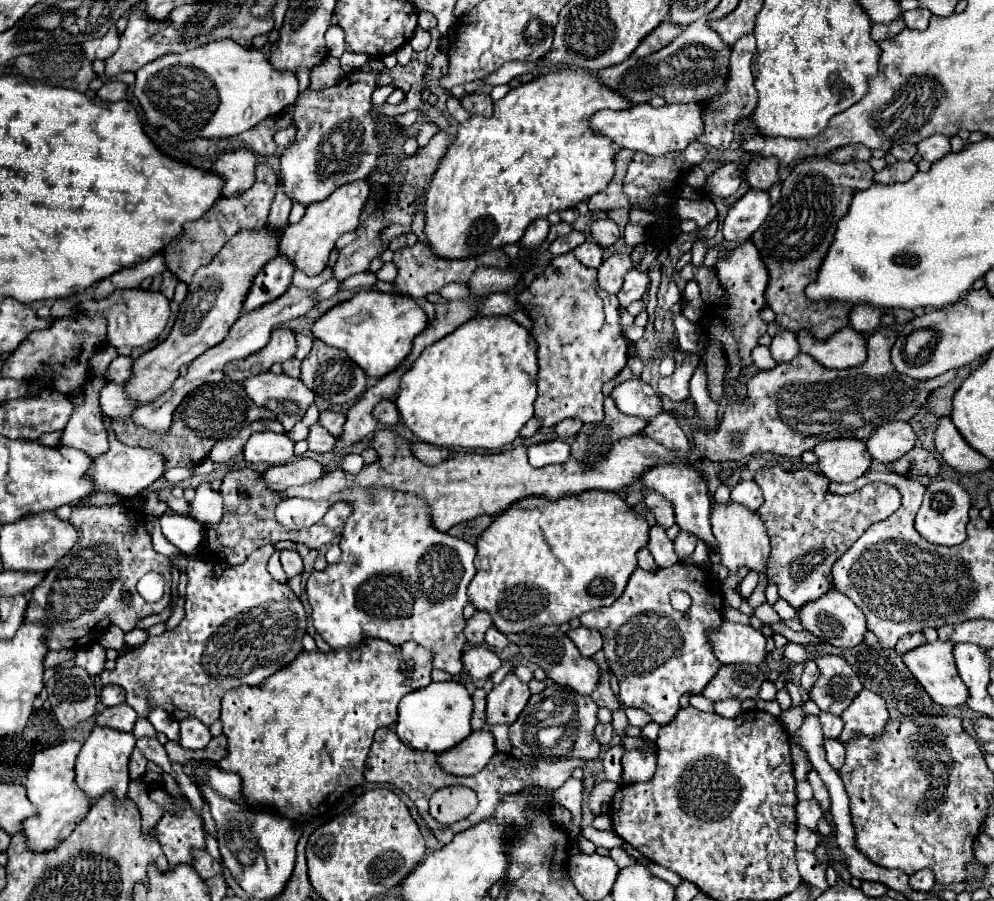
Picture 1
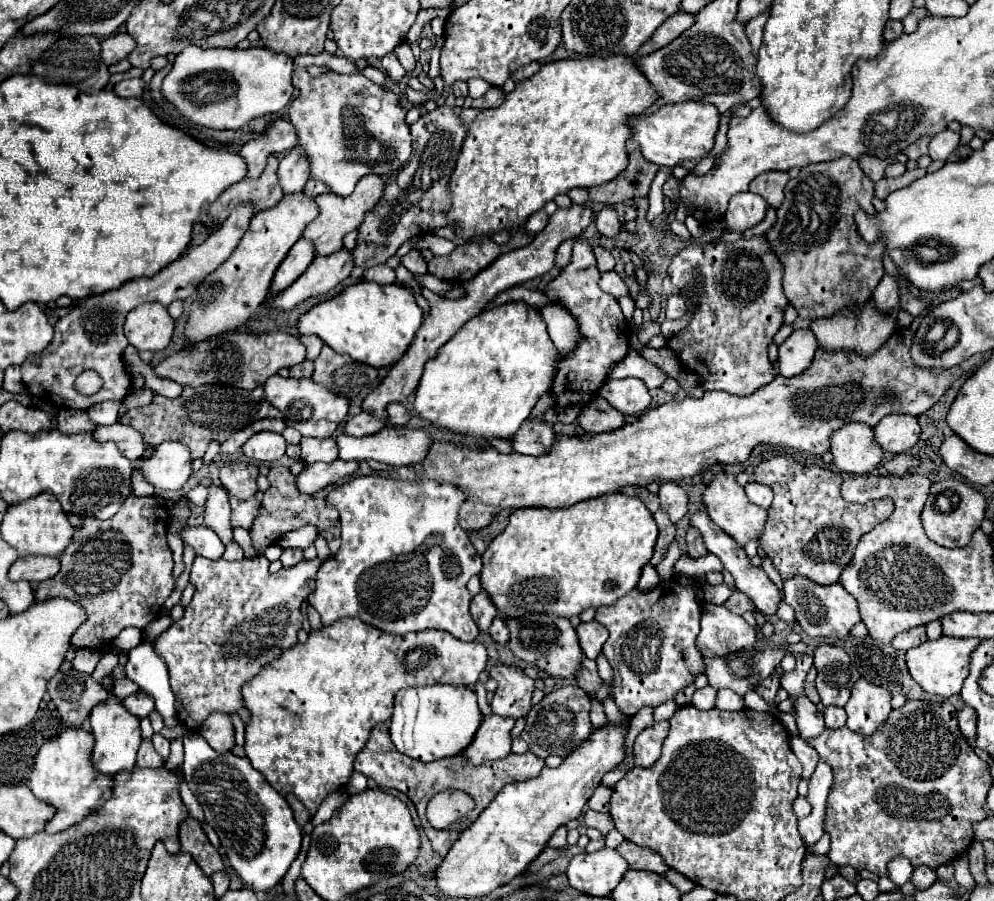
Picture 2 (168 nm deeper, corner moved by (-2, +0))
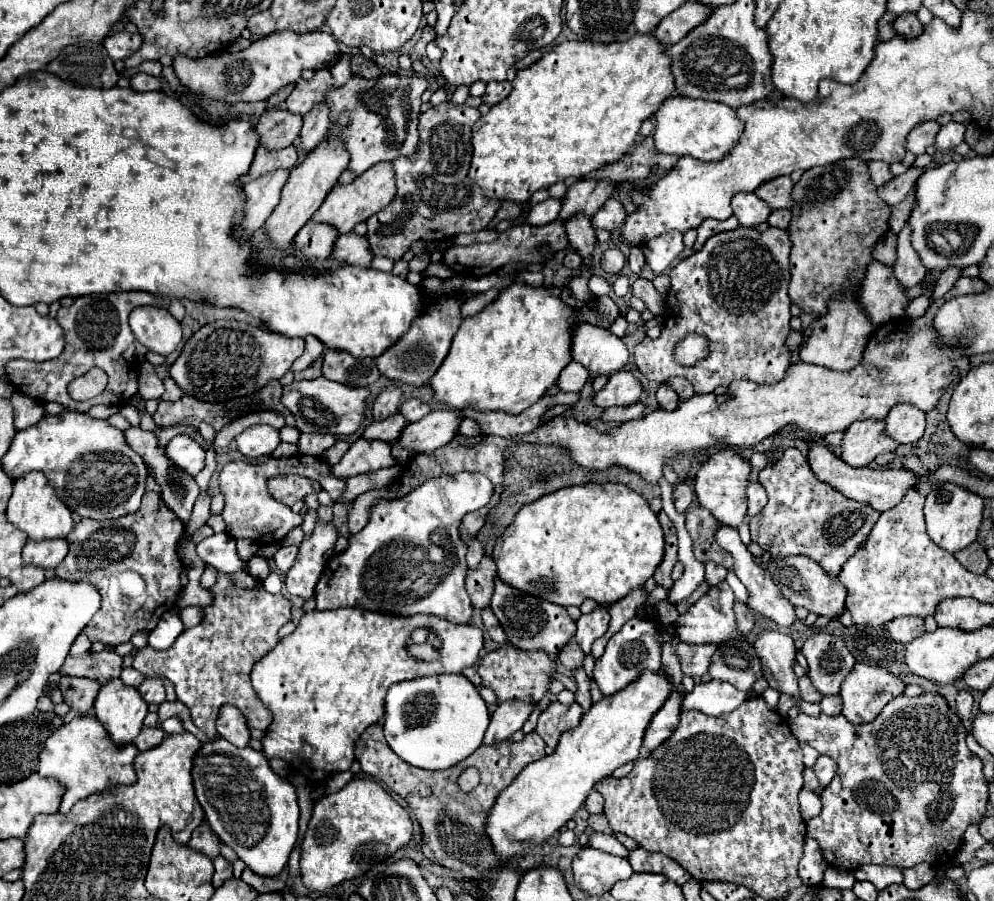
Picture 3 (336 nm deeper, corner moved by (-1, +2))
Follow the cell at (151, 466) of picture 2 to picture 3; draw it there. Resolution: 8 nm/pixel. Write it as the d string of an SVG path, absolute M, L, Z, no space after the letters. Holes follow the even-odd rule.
M187 434L173 436L171 442L167 444L167 454L181 470L189 472L191 476L197 476L205 466L203 446L193 436Z

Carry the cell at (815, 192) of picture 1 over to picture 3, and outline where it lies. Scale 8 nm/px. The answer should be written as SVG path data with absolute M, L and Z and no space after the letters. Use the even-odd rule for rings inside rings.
M847 158L827 166L815 166L803 172L801 180L793 188L793 218L789 224L789 236L793 242L791 250L791 300L803 310L815 316L827 312L829 298L837 296L851 278L857 284L865 278L865 268L873 260L871 252L877 240L889 230L889 206L877 196L877 186L869 178L867 162L861 158Z

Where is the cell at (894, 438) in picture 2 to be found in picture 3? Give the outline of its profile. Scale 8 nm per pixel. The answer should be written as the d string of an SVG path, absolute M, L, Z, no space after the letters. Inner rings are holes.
M897 404L885 418L887 434L901 444L917 442L925 430L925 412L913 404Z

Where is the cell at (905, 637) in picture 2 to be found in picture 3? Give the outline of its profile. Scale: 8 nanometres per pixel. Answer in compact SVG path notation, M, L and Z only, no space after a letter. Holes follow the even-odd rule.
M899 616L899 618L893 618L887 624L887 630L893 636L893 640L901 642L901 644L911 642L913 638L917 638L919 634L925 632L923 618L919 618L919 616Z

